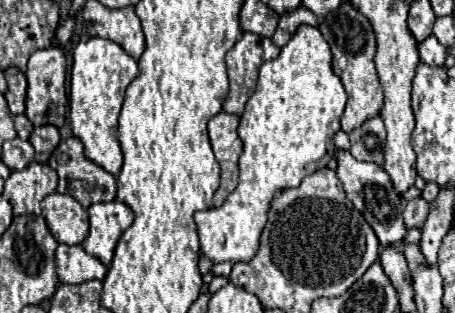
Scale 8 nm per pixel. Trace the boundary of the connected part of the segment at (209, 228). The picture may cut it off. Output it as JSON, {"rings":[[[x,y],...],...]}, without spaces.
{"rings":[[[302,24],[282,48],[280,56],[262,64],[256,90],[246,102],[238,128],[244,142],[238,186],[222,206],[194,214],[204,256],[216,264],[224,260],[248,262],[256,254],[274,194],[298,186],[302,178],[314,174],[332,160],[336,152],[334,134],[340,130],[344,106],[346,92],[332,70],[328,42],[316,26],[310,28]]]}

